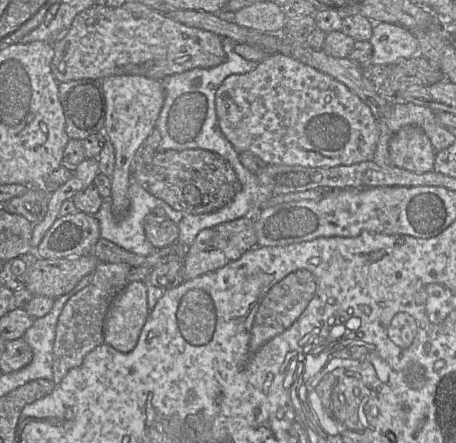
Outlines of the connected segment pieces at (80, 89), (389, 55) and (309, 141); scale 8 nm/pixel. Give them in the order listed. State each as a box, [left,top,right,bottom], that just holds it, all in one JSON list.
[[59,79,106,140],[369,22,419,65],[215,53,379,168]]

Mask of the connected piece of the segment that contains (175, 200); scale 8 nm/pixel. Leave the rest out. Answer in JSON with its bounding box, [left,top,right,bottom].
[133,149,242,214]

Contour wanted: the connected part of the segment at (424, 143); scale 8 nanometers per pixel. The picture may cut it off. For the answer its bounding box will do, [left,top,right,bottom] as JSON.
[389,125,436,173]

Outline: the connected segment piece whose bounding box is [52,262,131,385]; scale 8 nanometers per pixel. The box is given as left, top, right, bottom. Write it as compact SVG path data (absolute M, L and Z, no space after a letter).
M100 262L93 273L92 281L73 295L65 304L57 322L53 346L53 379L55 385L72 368L82 364L86 355L103 344L104 324L112 301L127 285L131 267L124 263Z

